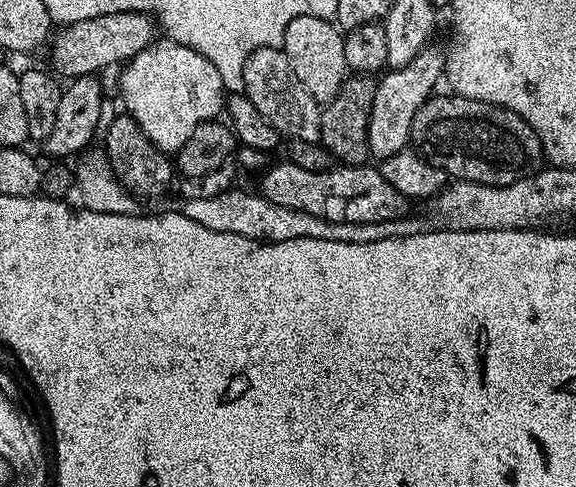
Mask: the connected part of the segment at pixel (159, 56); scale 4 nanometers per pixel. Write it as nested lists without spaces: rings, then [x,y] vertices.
[[[155,40],[135,58],[121,67],[122,102],[125,113],[140,124],[144,136],[156,148],[177,152],[200,128],[200,124],[213,122],[223,113],[224,91],[220,72],[200,52],[179,42]]]

